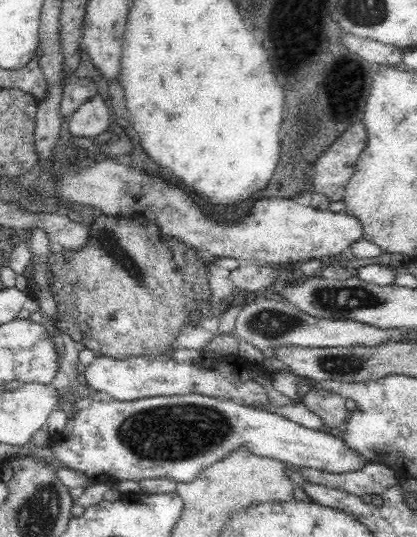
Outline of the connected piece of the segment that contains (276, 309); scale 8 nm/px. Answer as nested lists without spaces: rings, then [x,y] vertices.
[[[257,299],[239,312],[234,332],[240,339],[249,342],[261,353],[272,352],[272,349],[295,346],[298,348],[353,348],[375,347],[389,344],[385,330],[373,325],[359,324],[347,318],[317,318],[303,313],[297,306],[287,302]]]

